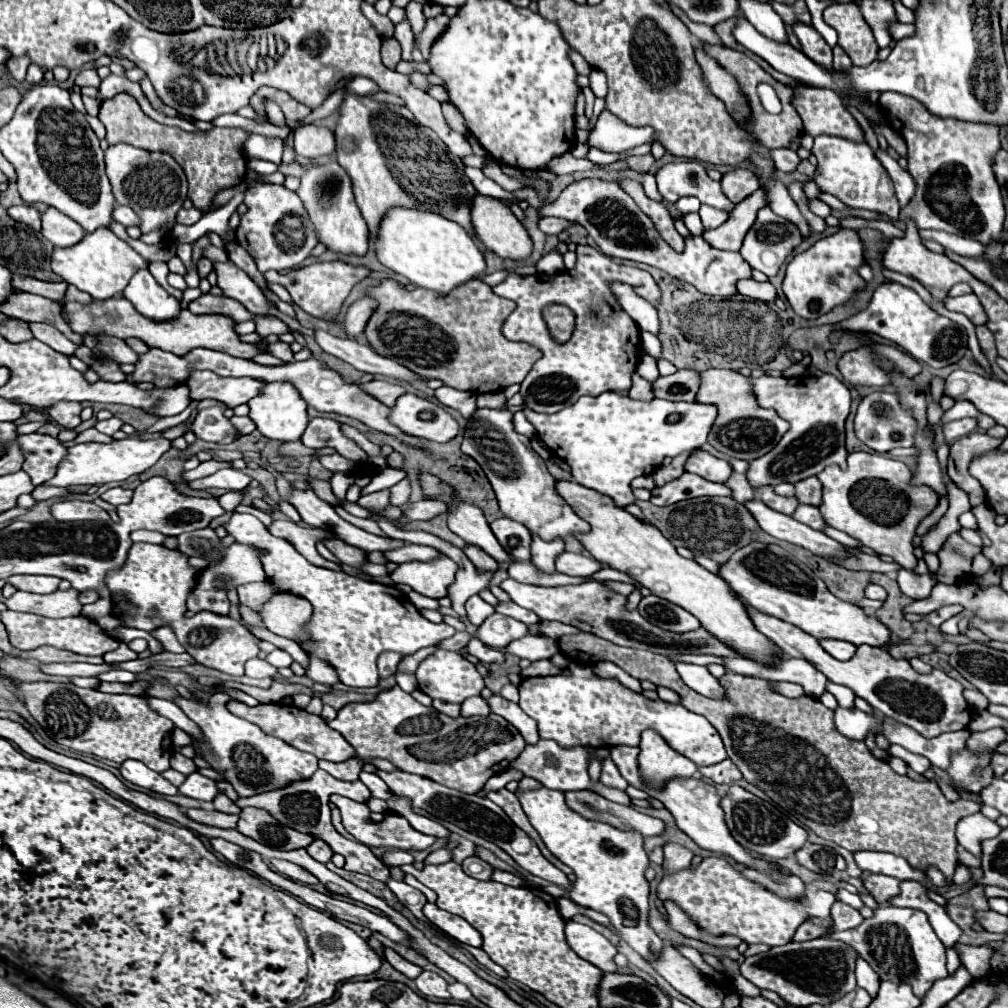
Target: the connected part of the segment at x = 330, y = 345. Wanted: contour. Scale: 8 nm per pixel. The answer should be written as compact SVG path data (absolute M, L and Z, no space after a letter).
M316 331L316 341L326 353L332 353L334 357L354 365L358 371L382 373L382 375L394 377L394 379L404 381L404 383L424 381L414 371L406 369L404 365L398 365L390 357L382 357L382 355L374 353L368 345L358 343L354 339L342 339L342 337L334 337L334 335L326 333L326 331Z

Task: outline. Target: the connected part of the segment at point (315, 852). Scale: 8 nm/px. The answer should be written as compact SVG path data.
M316 839L316 841L314 841L306 851L308 851L314 859L318 859L320 863L328 863L328 861L332 859L332 855L334 855L334 851L328 849L328 847L324 845L322 839Z

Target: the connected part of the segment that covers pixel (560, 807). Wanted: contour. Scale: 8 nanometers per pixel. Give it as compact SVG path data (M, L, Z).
M540 787L536 791L520 793L518 799L546 847L574 871L576 881L570 899L582 907L604 913L612 921L616 935L644 959L660 951L664 943L648 923L650 881L644 873L650 861L642 847L642 837L636 831L620 831L606 823L580 817L568 809L564 793L560 791Z

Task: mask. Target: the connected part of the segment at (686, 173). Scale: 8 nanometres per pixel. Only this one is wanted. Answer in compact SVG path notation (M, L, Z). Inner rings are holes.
M680 161L660 167L656 173L656 183L660 195L670 203L676 203L684 195L694 195L700 199L700 203L714 209L734 209L734 203L722 193L720 183L712 181L698 161Z

